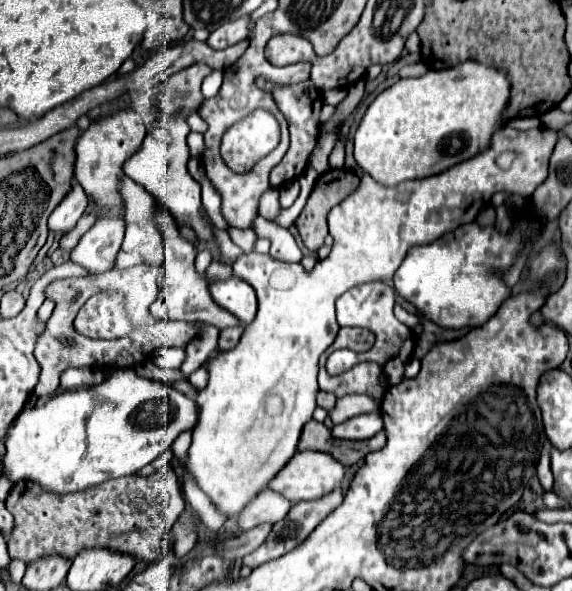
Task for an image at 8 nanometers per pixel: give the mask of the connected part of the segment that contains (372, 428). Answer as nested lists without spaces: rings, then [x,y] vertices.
[[[379,411],[375,413],[365,413],[365,415],[357,415],[353,419],[347,419],[341,425],[335,425],[331,429],[333,437],[337,439],[349,439],[349,441],[359,441],[359,439],[369,439],[373,435],[377,435],[383,429],[383,419],[379,415]]]

